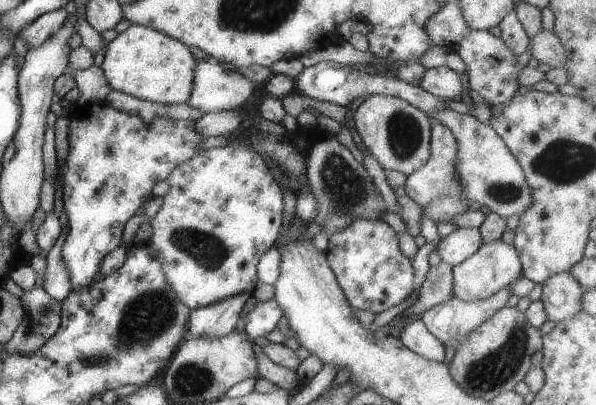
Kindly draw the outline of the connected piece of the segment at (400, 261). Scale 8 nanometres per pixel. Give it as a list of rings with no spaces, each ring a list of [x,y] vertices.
[[[357,218],[347,227],[330,233],[324,254],[341,291],[354,311],[361,309],[376,315],[389,307],[399,305],[414,289],[411,261],[399,250],[396,233],[379,218]]]

